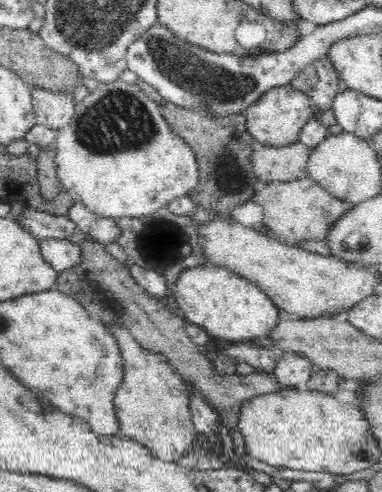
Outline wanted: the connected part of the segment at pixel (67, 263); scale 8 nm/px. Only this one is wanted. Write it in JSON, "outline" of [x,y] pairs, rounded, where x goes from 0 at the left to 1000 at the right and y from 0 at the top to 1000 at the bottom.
{"outline":[[[99,486],[115,526],[152,553],[215,539],[212,496],[168,486]]]}

